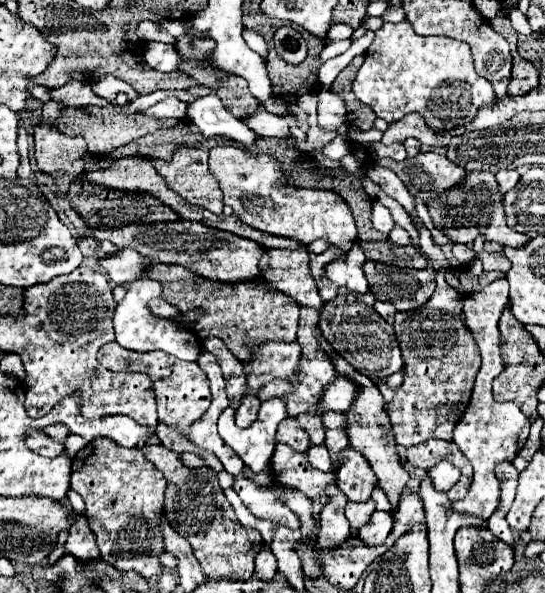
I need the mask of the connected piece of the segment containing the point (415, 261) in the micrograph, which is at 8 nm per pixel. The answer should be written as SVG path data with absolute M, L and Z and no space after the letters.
M391 241L379 243L361 243L361 249L367 259L381 261L395 267L411 267L411 269L425 269L427 259L423 253L413 245L395 245Z

